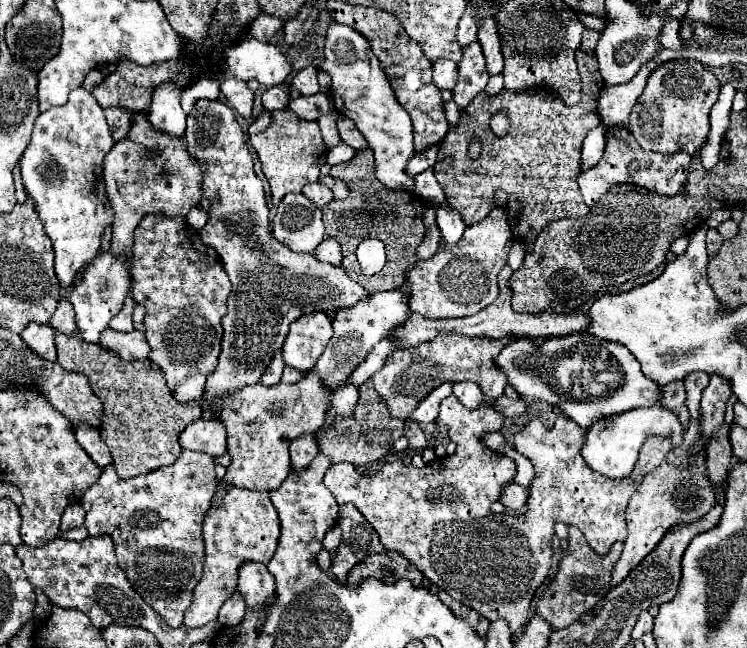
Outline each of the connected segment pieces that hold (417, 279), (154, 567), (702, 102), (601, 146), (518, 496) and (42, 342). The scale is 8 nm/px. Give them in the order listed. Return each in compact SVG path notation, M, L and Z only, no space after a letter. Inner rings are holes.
M492 208L492 214L480 220L478 224L472 224L464 230L464 236L454 248L438 248L438 252L424 262L416 262L412 272L408 274L410 280L410 310L416 314L422 314L432 320L440 318L462 318L462 316L474 316L488 304L492 304L498 298L498 272L508 260L508 250L512 246L512 230L508 228L508 218L504 208Z
M182 450L172 466L126 480L120 478L110 464L80 500L86 510L84 524L90 536L106 534L112 538L120 570L124 570L132 588L172 628L182 624L182 616L192 600L192 590L202 576L202 514L206 516L210 508L216 482L212 456Z
M672 60L668 64L660 64L660 68L648 76L646 88L632 108L628 130L644 150L664 154L686 150L694 154L710 132L708 114L718 100L720 88L718 78L696 60Z
M599 125L590 130L586 138L584 138L580 158L580 170L582 172L590 170L592 166L596 166L600 162L600 158L602 158L605 150L605 134L606 129L602 125Z
M516 482L508 484L508 486L504 488L504 494L500 496L500 502L502 502L506 508L510 508L510 510L520 510L520 508L524 508L526 500L528 500L528 488L524 488L524 486L516 484Z
M28 324L28 328L20 334L30 350L48 362L56 362L56 348L54 348L54 330L50 324Z

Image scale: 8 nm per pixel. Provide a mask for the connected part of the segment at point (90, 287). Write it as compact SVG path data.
M110 252L98 254L92 260L92 264L86 268L82 282L70 294L70 302L74 304L74 312L76 312L80 338L86 342L98 342L100 332L104 332L104 328L108 328L108 322L120 312L128 292L130 292L130 262L124 264L116 260Z

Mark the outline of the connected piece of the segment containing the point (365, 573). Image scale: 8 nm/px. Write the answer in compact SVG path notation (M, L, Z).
M392 550L372 554L366 560L362 560L360 564L356 564L356 568L352 568L352 572L348 572L348 584L356 586L356 582L360 582L362 578L368 578L368 576L374 576L388 584L392 584L400 578L406 578L416 586L422 584L420 570L414 564L410 564L404 556L400 556L398 552L392 552Z

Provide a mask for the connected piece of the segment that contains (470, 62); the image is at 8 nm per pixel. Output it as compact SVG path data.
M472 42L464 50L464 56L462 56L458 68L460 68L460 78L454 88L454 102L466 104L466 96L476 96L478 92L482 92L490 78L482 48L478 42Z

